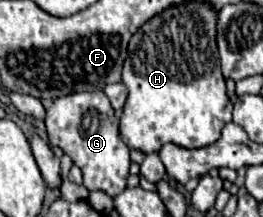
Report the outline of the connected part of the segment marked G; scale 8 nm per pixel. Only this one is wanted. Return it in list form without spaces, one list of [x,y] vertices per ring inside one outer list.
[[[84,91],[72,93],[66,97],[54,99],[46,109],[46,131],[50,145],[60,147],[76,167],[84,173],[84,187],[88,191],[104,191],[110,197],[116,197],[126,189],[128,167],[130,167],[130,149],[120,137],[118,119],[110,107],[108,97],[102,91]]]

